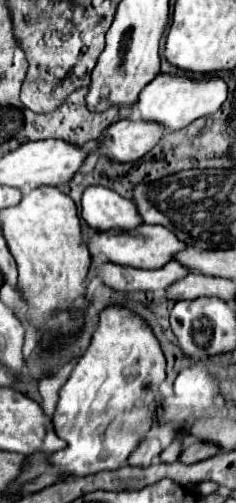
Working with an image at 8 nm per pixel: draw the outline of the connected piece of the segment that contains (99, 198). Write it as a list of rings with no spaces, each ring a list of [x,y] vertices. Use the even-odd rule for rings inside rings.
[[[88,186],[82,194],[82,218],[98,232],[110,228],[134,228],[142,224],[132,200],[122,198],[110,188]]]

